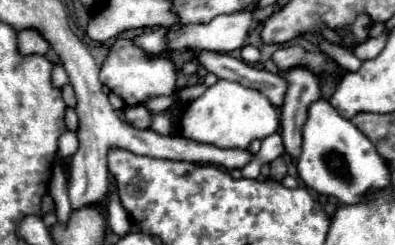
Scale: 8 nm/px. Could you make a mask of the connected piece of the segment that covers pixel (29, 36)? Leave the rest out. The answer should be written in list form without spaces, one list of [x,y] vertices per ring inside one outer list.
[[[22,30],[18,32],[18,52],[22,56],[30,56],[30,54],[46,54],[50,48],[50,44],[36,32],[36,30]]]

